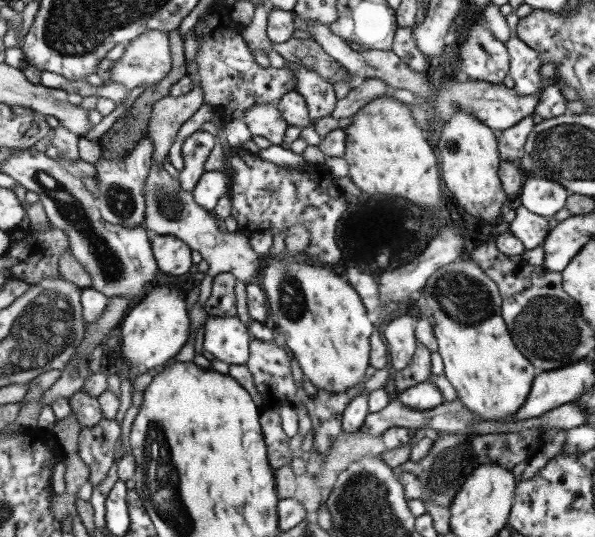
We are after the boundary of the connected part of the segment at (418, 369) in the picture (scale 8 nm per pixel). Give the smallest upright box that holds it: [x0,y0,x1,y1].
[393,342,431,393]

